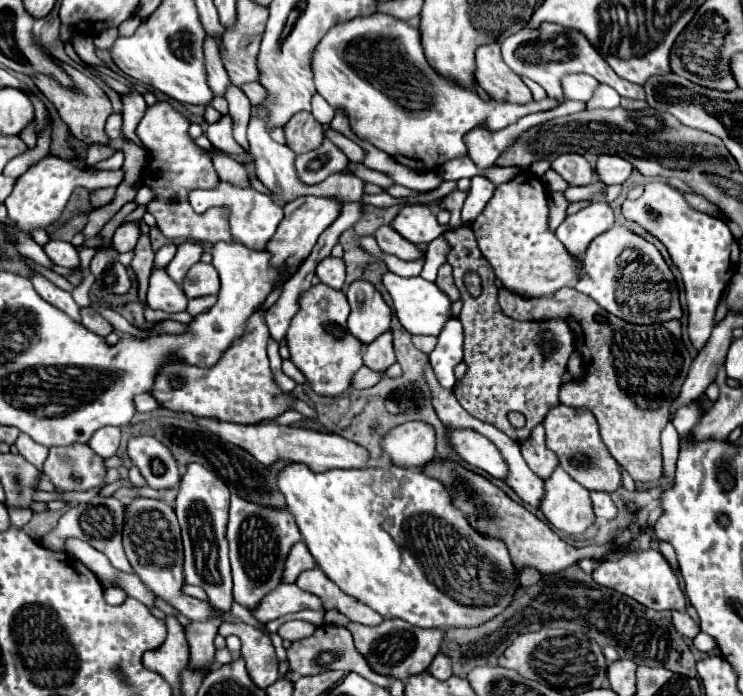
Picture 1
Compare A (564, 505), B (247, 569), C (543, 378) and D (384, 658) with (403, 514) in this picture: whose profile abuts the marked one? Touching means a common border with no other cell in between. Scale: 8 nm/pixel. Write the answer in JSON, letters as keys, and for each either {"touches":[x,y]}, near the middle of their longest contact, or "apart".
{"A":"apart","B":{"touches":[295,523]},"C":"apart","D":{"touches":[412,624]}}

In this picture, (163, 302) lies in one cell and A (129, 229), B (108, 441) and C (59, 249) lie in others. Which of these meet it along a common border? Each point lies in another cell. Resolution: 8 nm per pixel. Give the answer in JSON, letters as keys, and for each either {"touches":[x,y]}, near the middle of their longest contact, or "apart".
{"A":"apart","B":"apart","C":"apart"}

